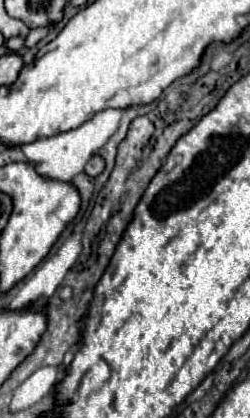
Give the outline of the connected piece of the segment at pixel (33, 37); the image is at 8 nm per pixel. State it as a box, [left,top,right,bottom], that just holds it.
[25,22,55,46]

